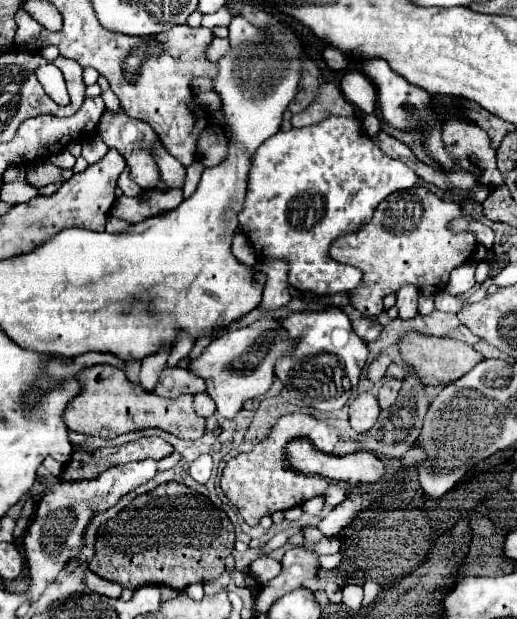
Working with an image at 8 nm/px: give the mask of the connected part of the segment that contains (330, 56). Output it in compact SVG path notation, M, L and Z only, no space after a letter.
M327 46L327 48L325 48L323 58L325 58L325 62L327 62L327 66L329 66L331 70L345 70L347 64L349 64L347 54L341 52L341 50L337 50L337 48L333 48L333 46Z

